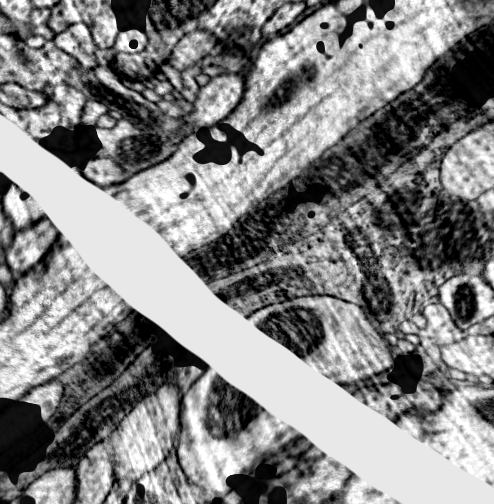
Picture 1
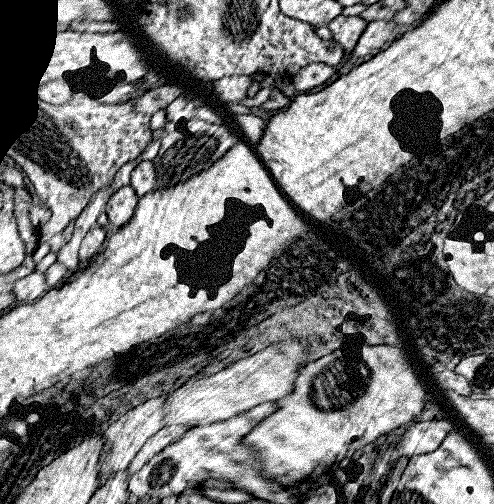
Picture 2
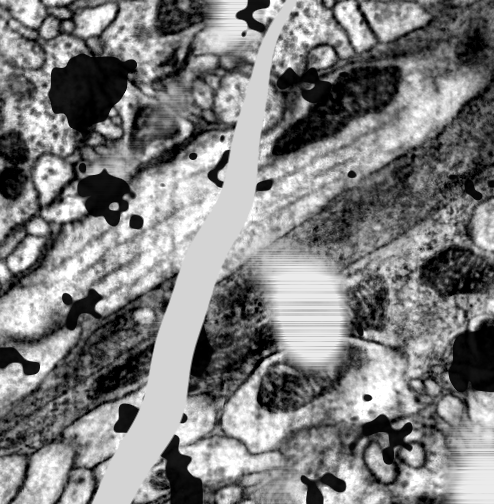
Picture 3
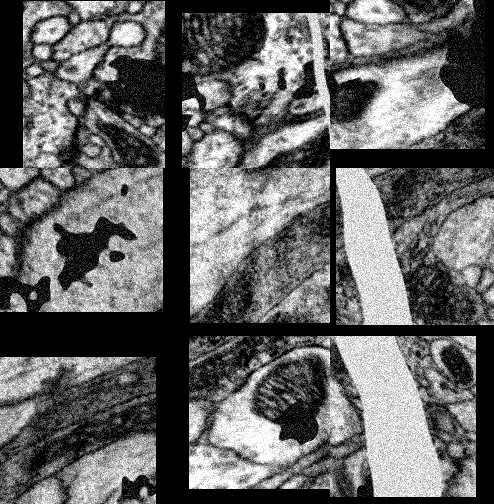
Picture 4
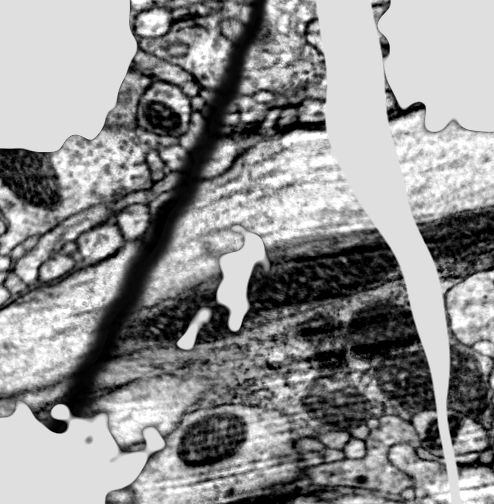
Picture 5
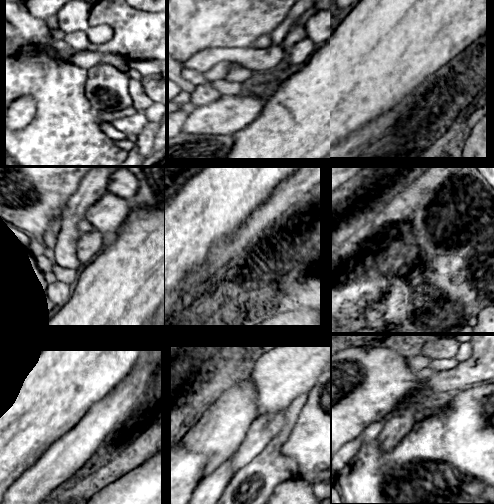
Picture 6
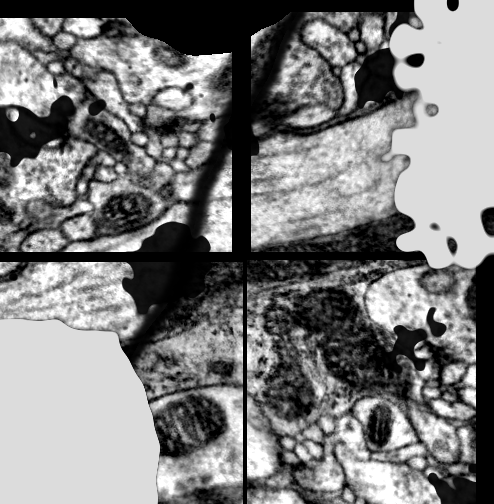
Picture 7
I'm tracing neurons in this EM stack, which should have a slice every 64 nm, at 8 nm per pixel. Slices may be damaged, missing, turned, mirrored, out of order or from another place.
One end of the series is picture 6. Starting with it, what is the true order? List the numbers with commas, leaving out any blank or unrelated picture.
6, 5, 2, 7, 1, 4, 3

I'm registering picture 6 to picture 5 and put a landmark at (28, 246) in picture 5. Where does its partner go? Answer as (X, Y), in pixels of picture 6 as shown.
(54, 241)

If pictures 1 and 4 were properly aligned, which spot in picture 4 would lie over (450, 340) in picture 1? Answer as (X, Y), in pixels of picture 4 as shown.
(454, 398)

